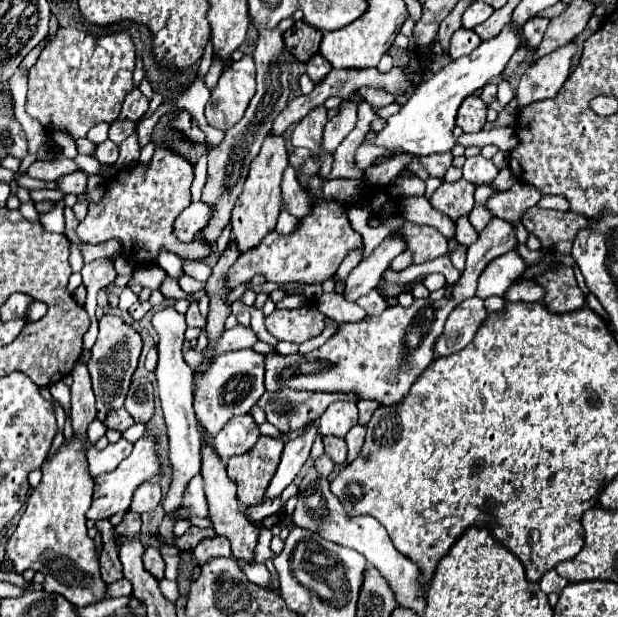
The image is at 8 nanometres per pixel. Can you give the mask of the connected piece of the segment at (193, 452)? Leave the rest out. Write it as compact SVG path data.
M166 307L152 317L152 325L160 337L156 379L158 379L158 391L160 391L160 401L162 401L162 409L164 409L164 419L168 425L168 439L170 439L168 453L170 453L170 463L174 469L174 479L172 479L170 491L164 497L164 509L166 509L166 515L176 515L174 511L182 503L182 495L184 495L188 481L200 473L200 431L198 431L198 421L196 421L196 413L192 407L192 401L194 401L192 373L194 371L192 371L192 367L188 367L188 363L184 363L184 357L182 357L182 343L184 343L184 331L186 331L184 315L178 313L174 307Z

